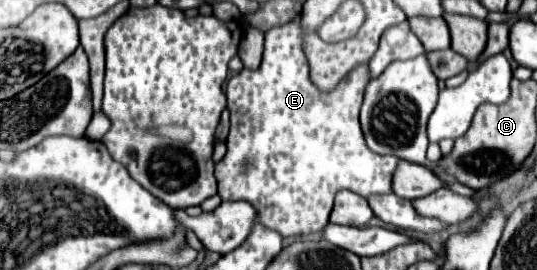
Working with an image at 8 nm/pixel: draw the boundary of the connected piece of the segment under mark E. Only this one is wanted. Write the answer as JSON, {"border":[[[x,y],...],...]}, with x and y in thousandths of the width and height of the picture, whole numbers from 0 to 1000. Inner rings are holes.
{"border":[[[557,63],[527,100],[493,122],[493,189],[482,263],[453,256],[423,307],[423,396],[430,411],[430,485],[423,507],[423,567],[400,611],[408,722],[415,744],[464,744],[479,781],[486,833],[538,870],[594,863],[613,826],[620,737],[628,707],[650,700],[672,730],[732,715],[732,633],[743,589],[732,574],[695,567],[676,515],[669,463],[669,404],[680,315],[687,307],[683,241],[661,248],[646,300],[639,293],[616,344],[598,344],[575,293],[575,241],[561,181]]]}

